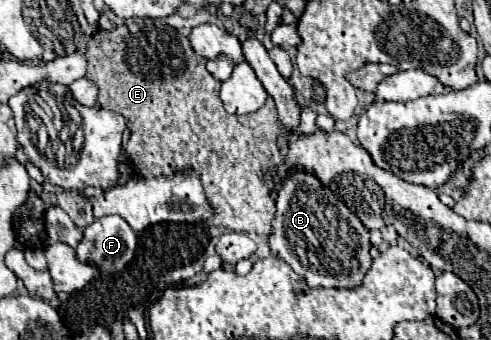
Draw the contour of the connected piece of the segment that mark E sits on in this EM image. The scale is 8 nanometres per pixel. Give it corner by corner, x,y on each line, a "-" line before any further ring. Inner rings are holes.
153,20
141,22
139,26
133,26
133,30
129,30
125,24
111,32
97,30
85,54
89,60
87,78
99,86
97,102
101,108
115,110
127,118
131,138
125,150
135,166
135,172
139,172
143,178
153,178
191,166
199,174
207,200
215,210
215,216
207,224
223,226
235,232
255,232
261,236
269,236
273,232
271,222
275,216
275,200
269,194
271,176
263,176
263,172
269,170
269,166
283,162
283,156
275,144
281,128
277,124
277,110
271,98
267,98
265,106
255,114
227,114
219,100
221,82
207,72
205,58
195,54
189,40
175,28
167,24
155,24

